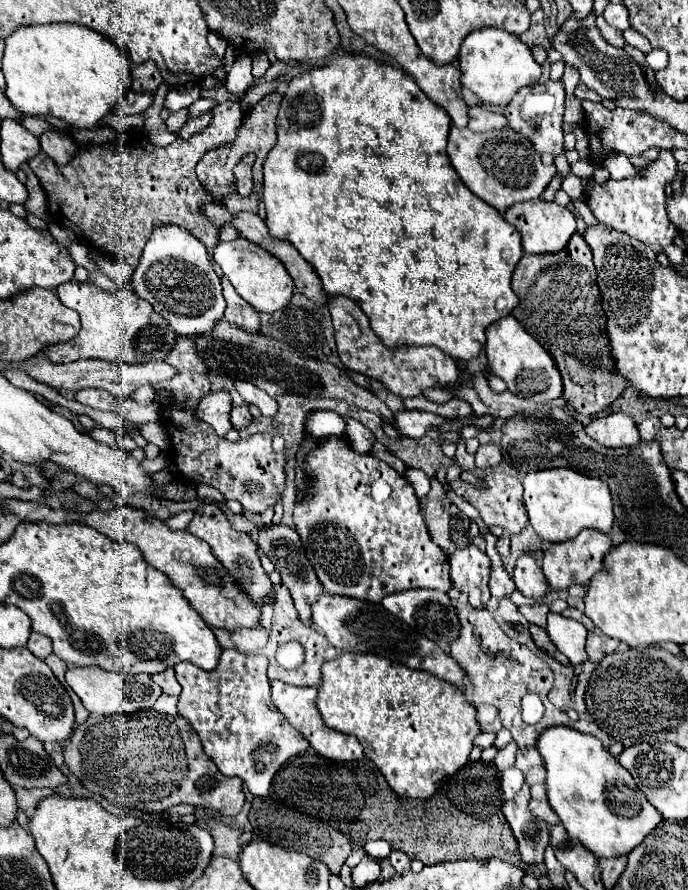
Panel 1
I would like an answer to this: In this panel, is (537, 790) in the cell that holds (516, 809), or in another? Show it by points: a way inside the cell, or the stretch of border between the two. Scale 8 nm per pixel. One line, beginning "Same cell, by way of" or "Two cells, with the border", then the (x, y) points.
Two cells, with the border (531, 786), (531, 799), (528, 803), (528, 811), (534, 817), (544, 820), (549, 826), (551, 826)

